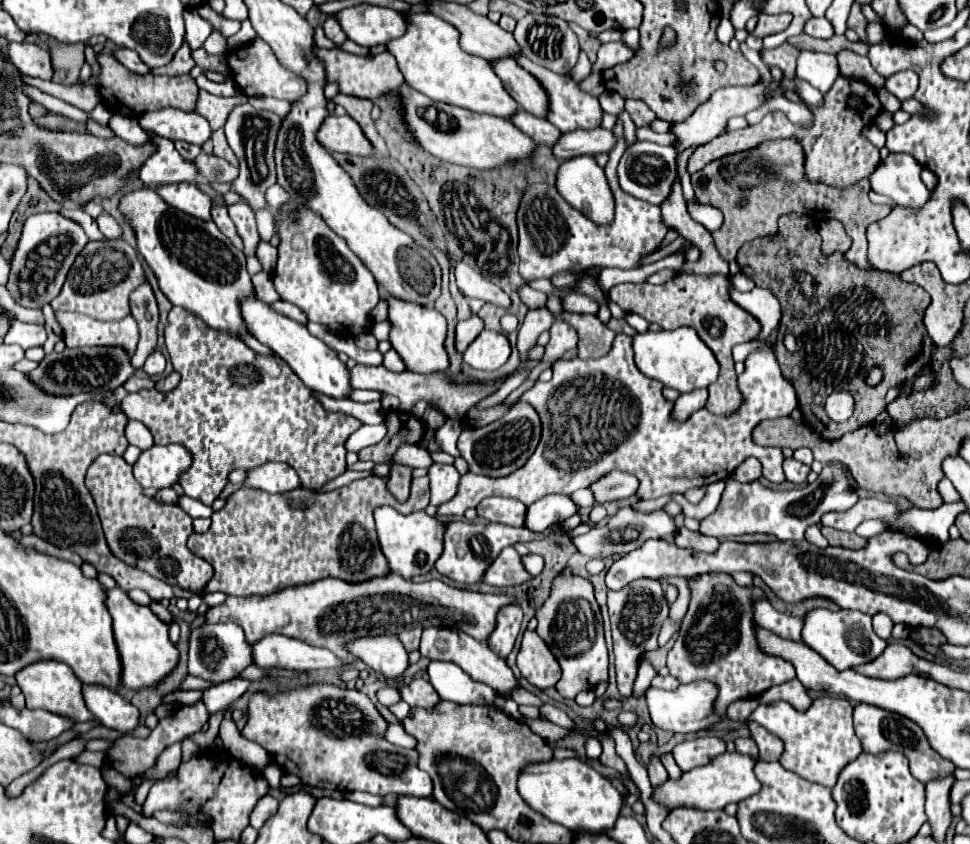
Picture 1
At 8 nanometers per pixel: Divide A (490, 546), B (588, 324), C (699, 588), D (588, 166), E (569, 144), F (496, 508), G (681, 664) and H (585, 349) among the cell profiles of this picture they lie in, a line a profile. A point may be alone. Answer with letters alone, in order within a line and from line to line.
A
B H
C G
D
E
F

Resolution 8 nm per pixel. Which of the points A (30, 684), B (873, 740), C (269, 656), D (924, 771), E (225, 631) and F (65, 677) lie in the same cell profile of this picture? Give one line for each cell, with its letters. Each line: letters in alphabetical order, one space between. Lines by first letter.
A F
B D
C
E

